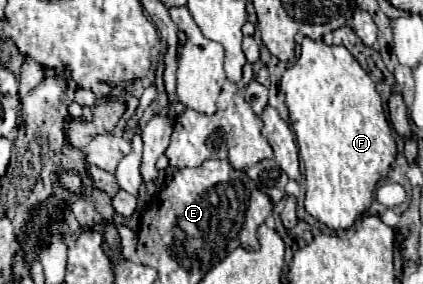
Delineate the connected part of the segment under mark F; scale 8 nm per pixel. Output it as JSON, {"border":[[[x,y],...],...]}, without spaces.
{"border":[[[303,38],[297,62],[291,64],[281,78],[281,92],[285,94],[291,126],[297,136],[299,160],[305,166],[305,210],[331,230],[351,228],[355,218],[369,210],[373,190],[379,180],[387,178],[391,162],[397,154],[395,140],[375,84],[371,82],[367,72],[357,64],[357,60],[353,60],[351,52],[345,46],[329,46],[323,40]]]}

